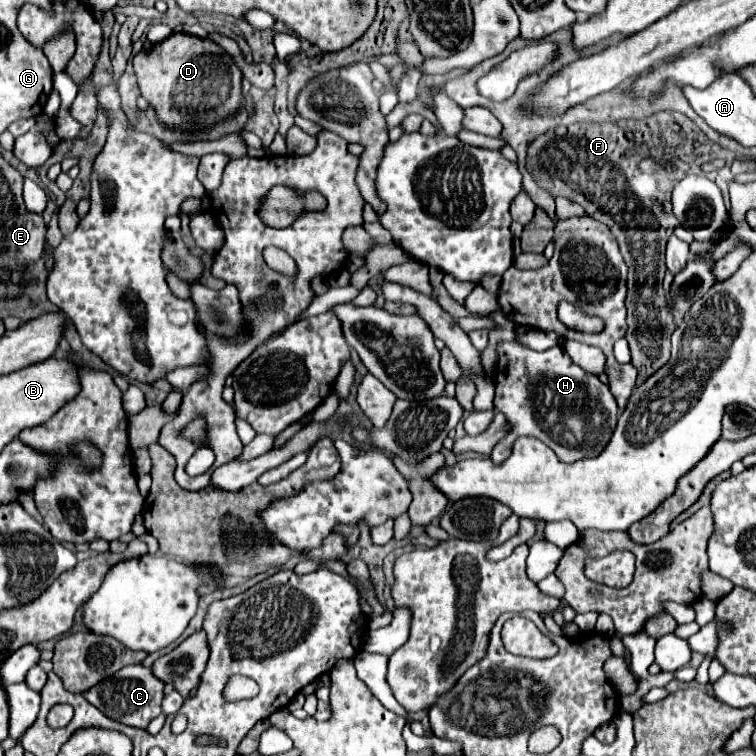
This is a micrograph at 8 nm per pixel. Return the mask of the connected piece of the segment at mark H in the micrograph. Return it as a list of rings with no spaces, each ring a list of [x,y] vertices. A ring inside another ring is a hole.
[[[515,340],[501,342],[497,344],[497,358],[495,408],[505,414],[509,432],[491,452],[491,460],[495,464],[507,460],[511,444],[519,436],[539,438],[559,456],[561,462],[577,462],[603,452],[619,416],[619,408],[609,392],[609,386],[605,386],[595,374],[577,366],[561,346],[537,352],[517,344]],[[533,402],[539,402],[539,406]],[[543,414],[547,416],[543,418]]]

